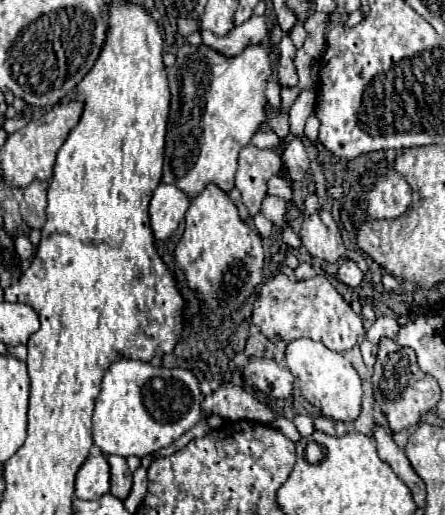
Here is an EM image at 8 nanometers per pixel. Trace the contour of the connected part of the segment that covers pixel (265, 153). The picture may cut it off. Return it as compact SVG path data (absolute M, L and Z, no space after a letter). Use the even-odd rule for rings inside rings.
M253 144L241 150L235 186L239 188L251 216L261 210L261 202L267 196L267 180L273 174L279 174L281 164L281 158L273 150L259 150Z

